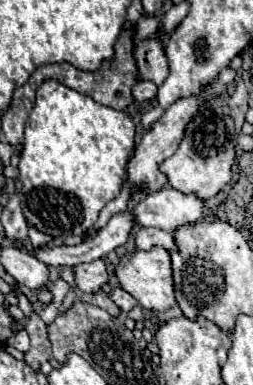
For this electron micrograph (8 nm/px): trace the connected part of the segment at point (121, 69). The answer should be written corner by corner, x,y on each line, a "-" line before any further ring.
124,29
120,33
120,37
118,37
118,41
114,45
114,59
102,61
98,71
80,71
80,69
76,69
70,63
54,63
54,65
42,65
40,69
36,69
32,79
36,83
40,83
44,79
56,79
56,81
76,89
78,93
92,97
94,101
98,101
102,105
108,105
112,109
120,109
122,111
122,109
126,109
134,101
130,91
132,91
132,85
138,81
138,77
136,77
136,63
134,63
134,57
132,57
132,49
134,49
134,45
130,41
132,33
134,33
132,29

